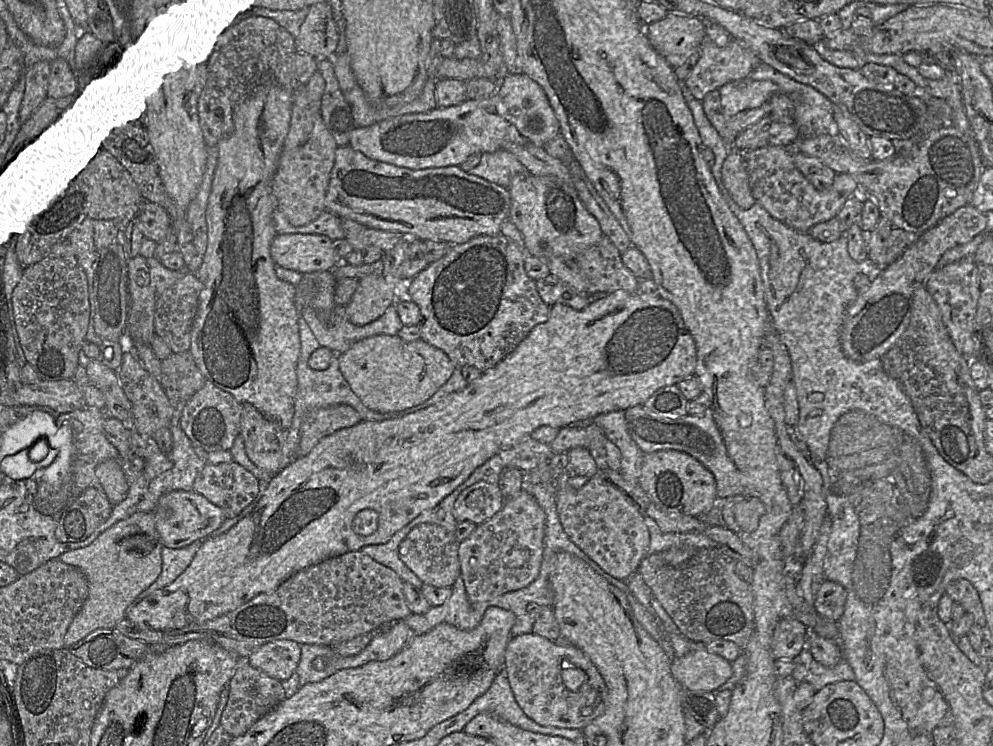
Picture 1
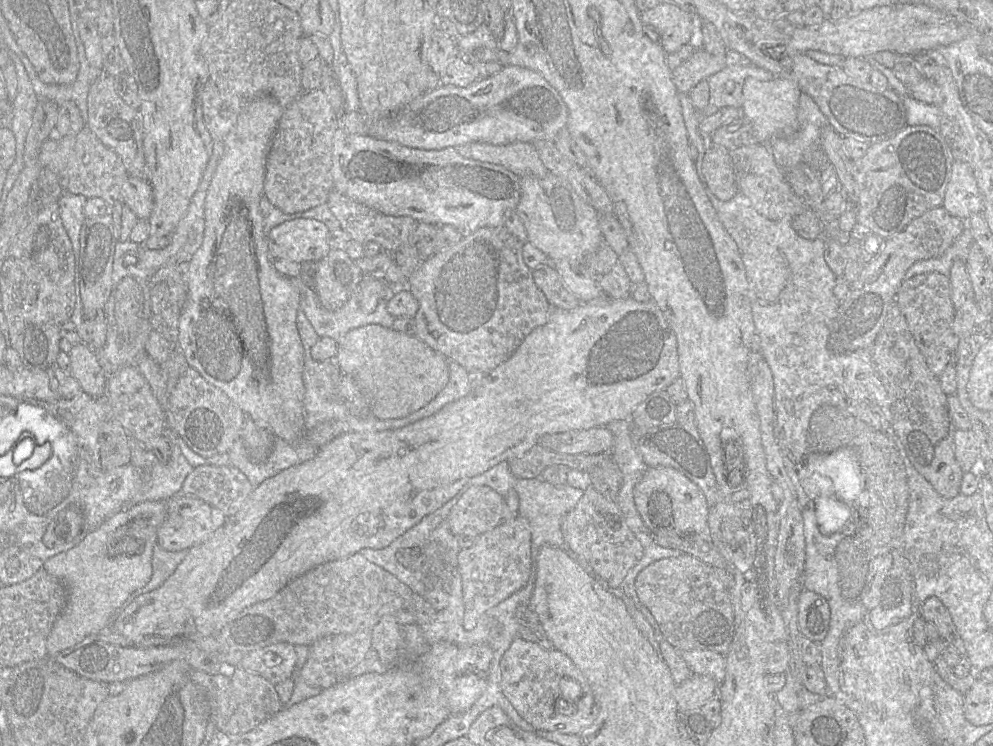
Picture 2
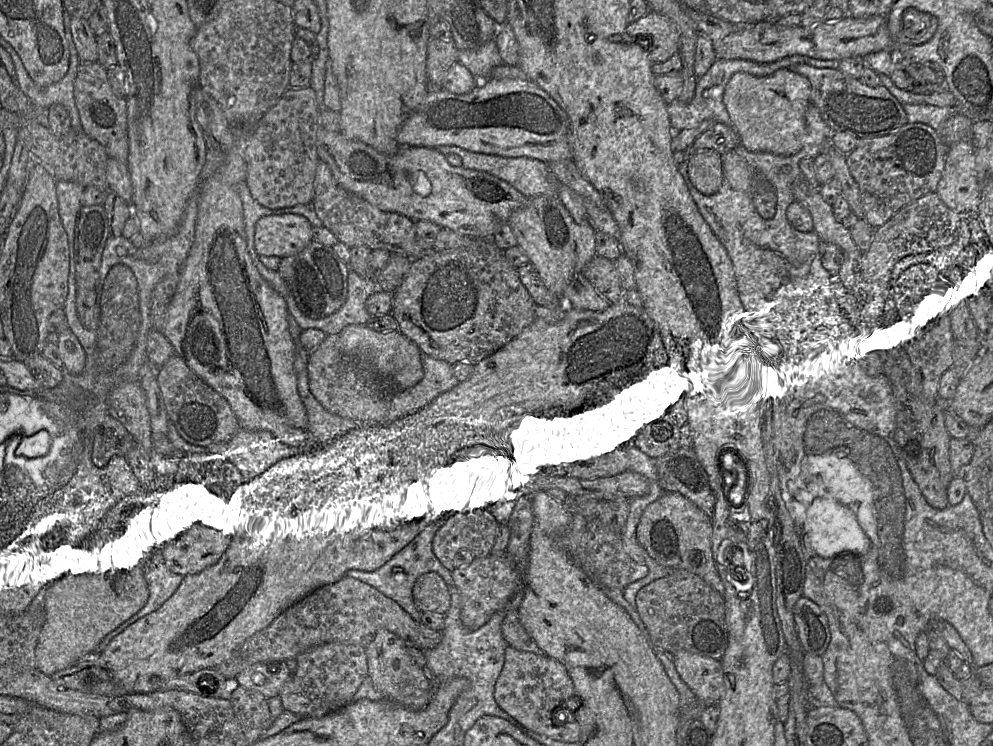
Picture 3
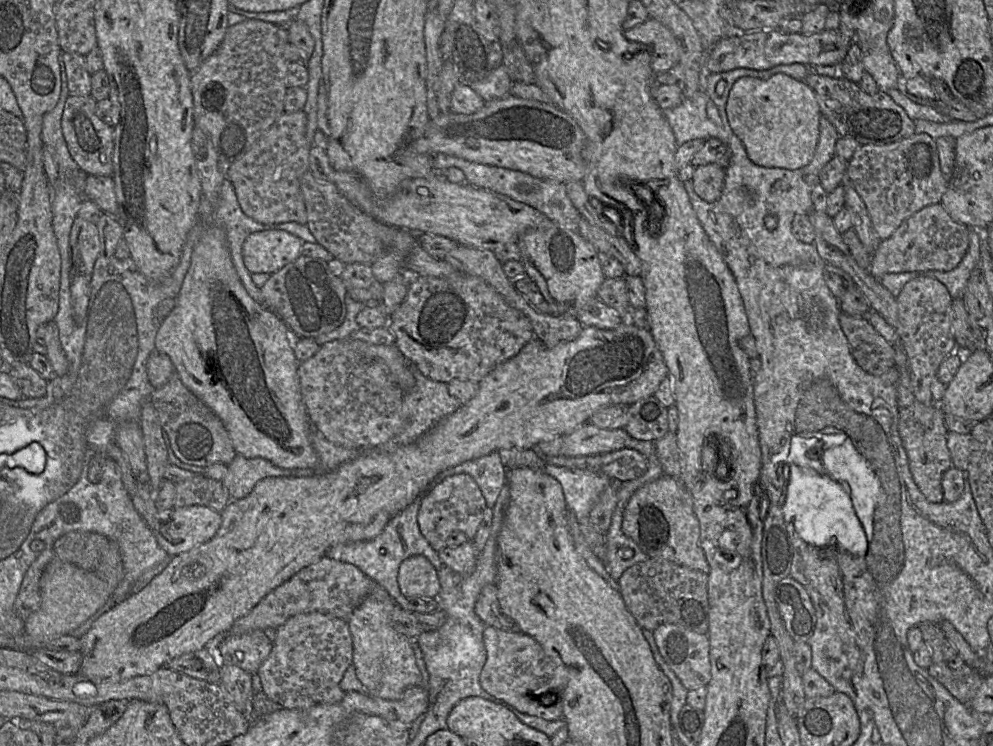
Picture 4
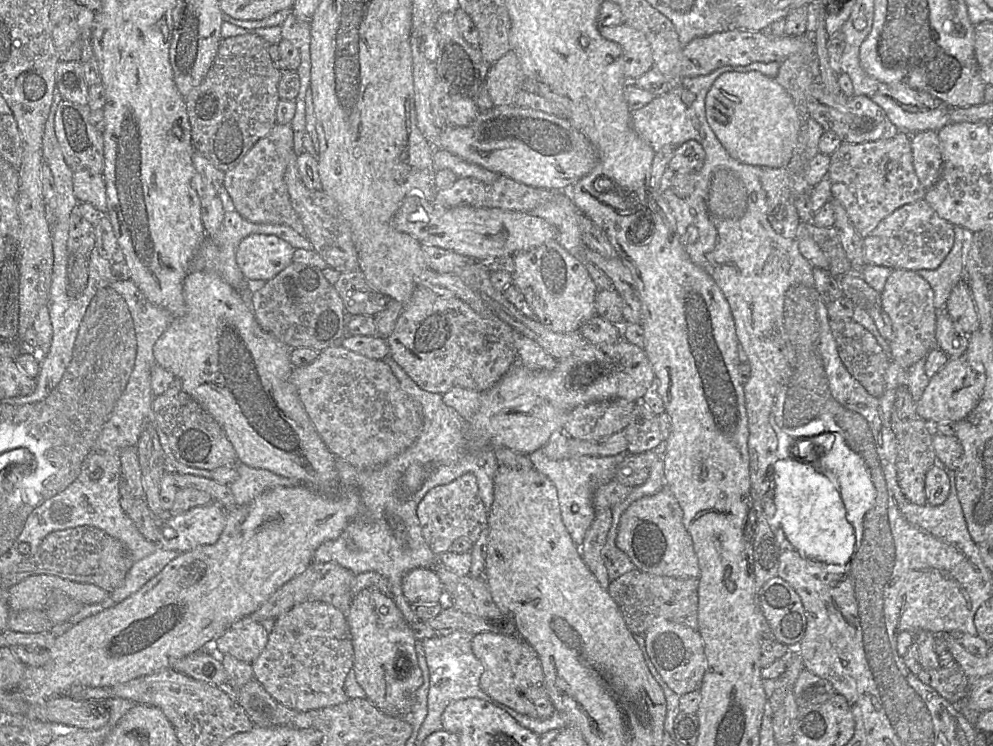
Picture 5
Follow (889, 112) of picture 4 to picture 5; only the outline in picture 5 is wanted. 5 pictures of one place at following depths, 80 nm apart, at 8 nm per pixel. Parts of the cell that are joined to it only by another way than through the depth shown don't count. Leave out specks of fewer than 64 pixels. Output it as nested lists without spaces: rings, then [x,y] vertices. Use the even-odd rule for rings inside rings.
[[[822,83],[815,85],[815,91],[808,101],[809,116],[819,123],[826,132],[833,132],[842,142],[861,144],[890,139],[897,135],[899,130],[891,123],[885,111],[876,104],[871,97],[865,95],[846,96],[831,94],[825,90]]]

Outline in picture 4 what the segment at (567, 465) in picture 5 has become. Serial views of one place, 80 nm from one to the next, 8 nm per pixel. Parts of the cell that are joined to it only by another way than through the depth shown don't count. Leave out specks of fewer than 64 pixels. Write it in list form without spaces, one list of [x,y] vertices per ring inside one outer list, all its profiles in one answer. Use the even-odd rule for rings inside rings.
[[[544,464],[542,472],[560,484],[566,507],[578,520],[589,520],[592,507],[611,483],[608,476],[599,472],[552,464]]]

